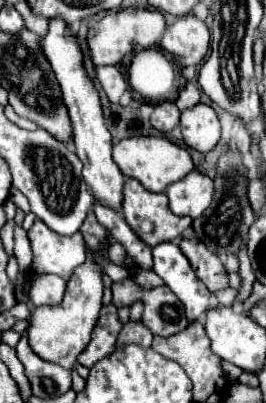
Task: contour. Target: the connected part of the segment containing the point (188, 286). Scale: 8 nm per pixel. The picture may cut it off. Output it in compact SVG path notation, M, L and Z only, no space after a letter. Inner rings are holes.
M173 241L153 247L153 271L167 283L167 287L185 305L189 323L201 319L211 303L209 289L199 281L191 269L187 257L181 253L179 245Z

